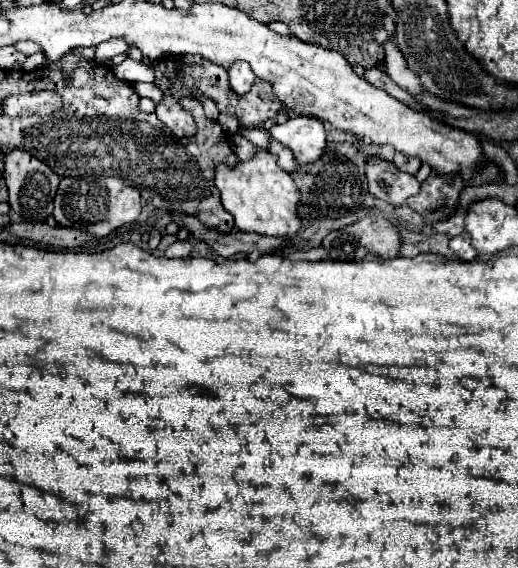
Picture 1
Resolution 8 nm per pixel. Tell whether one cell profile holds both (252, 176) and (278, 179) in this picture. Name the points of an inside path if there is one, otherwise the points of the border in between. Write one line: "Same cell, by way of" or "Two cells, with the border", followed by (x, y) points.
Same cell, by way of (265, 180)

